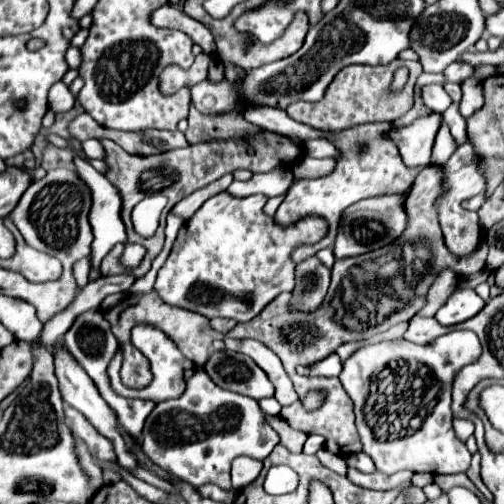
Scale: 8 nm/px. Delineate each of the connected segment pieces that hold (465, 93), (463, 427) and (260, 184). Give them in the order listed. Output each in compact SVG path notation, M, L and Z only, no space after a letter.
M468 78L461 84L462 98L459 111L463 117L470 117L475 111L484 105L482 81Z
M453 419L453 429L459 439L467 439L473 433L473 423L469 419Z
M275 167L273 171L253 175L249 181L233 181L227 193L237 199L257 195L257 193L265 197L277 197L287 193L291 181L293 181L293 173L289 167Z

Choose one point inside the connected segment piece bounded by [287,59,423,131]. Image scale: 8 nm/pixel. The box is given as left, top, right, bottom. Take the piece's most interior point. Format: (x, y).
(358, 95)

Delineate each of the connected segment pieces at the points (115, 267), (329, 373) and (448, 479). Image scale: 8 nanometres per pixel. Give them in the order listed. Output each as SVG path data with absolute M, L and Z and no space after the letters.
M117 245L117 247L113 247L107 255L105 255L105 259L103 259L103 263L101 263L101 275L117 275L117 273L123 273L125 269L119 265L119 255L121 255L121 251L123 251L123 245Z
M333 353L329 355L327 359L323 359L321 363L315 363L313 367L309 369L297 369L299 373L305 373L305 375L323 375L323 377L337 377L341 373L341 359Z
M437 475L437 477L435 477L435 483L437 483L443 491L449 491L449 489L451 489L451 487L455 487L455 485L467 487L469 491L477 493L477 497L481 499L481 493L479 493L479 491L475 491L475 485L471 485L471 481L469 481L465 475Z

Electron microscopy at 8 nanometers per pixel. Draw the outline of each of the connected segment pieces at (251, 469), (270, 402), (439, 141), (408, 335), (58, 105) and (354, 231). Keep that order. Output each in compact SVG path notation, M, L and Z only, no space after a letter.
M237 457L233 461L233 465L231 465L231 483L233 483L233 489L239 491L241 487L245 487L251 481L255 481L259 471L261 471L261 461L249 459L249 457Z
M275 397L261 399L261 401L259 401L259 407L261 407L261 411L267 413L267 415L279 415L279 411L281 411L281 405L279 405L279 401L277 401Z
M441 123L439 131L437 131L437 137L435 137L435 143L433 143L433 163L435 165L445 163L445 159L453 151L455 151L455 143L451 139L449 127L447 127L447 123Z
M415 315L415 317L409 321L409 329L405 331L403 339L423 345L423 343L431 343L435 337L439 337L439 335L443 335L443 333L447 333L447 331L453 331L453 327L443 327L443 325L439 325L437 319L433 319L433 317L425 319L425 317L417 317L417 315Z
M57 81L49 89L49 109L55 113L65 113L71 111L73 105L75 105L75 97L71 95L69 87L63 81Z
M383 195L383 197L363 199L359 203L353 203L351 207L347 207L341 215L341 225L339 225L339 231L335 237L335 245L333 245L335 259L369 253L369 251L385 247L387 243L397 239L397 235L401 235L401 231L405 229L405 223L407 223L407 215L405 215L405 209L401 207L401 203L403 203L401 195Z

